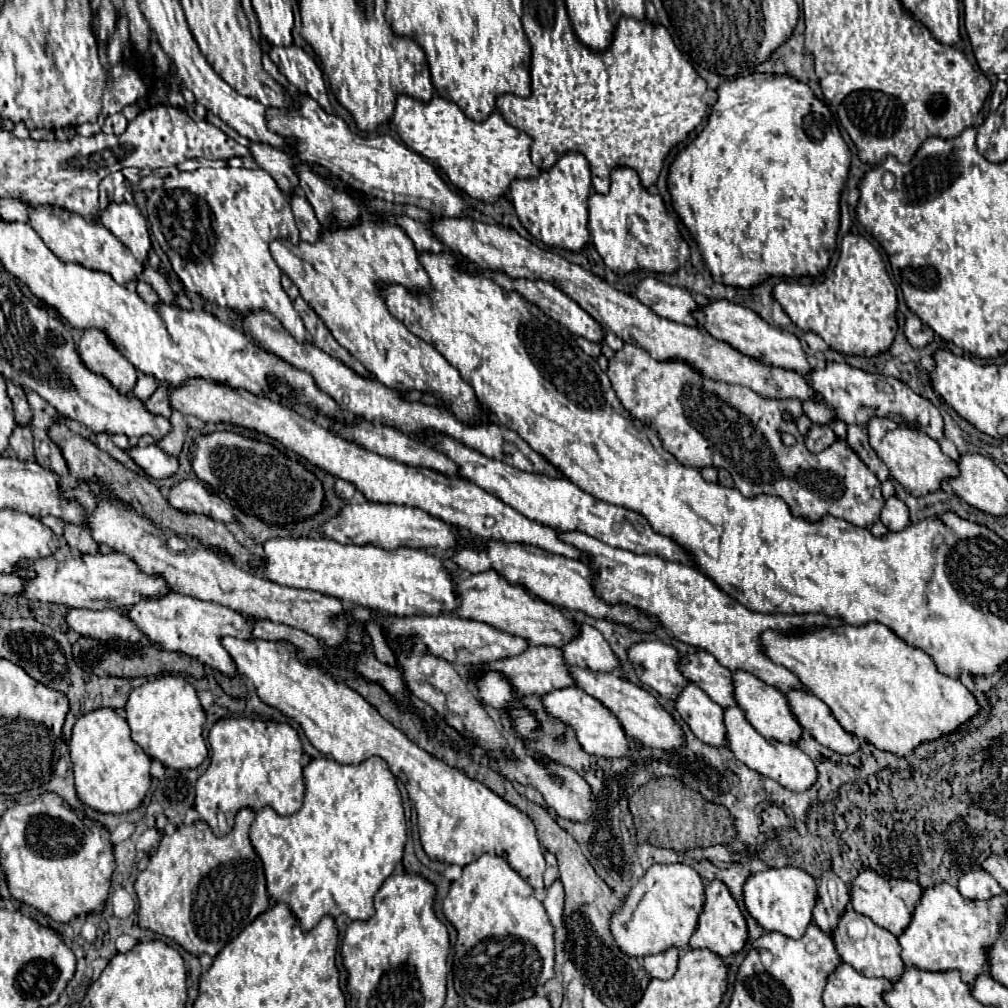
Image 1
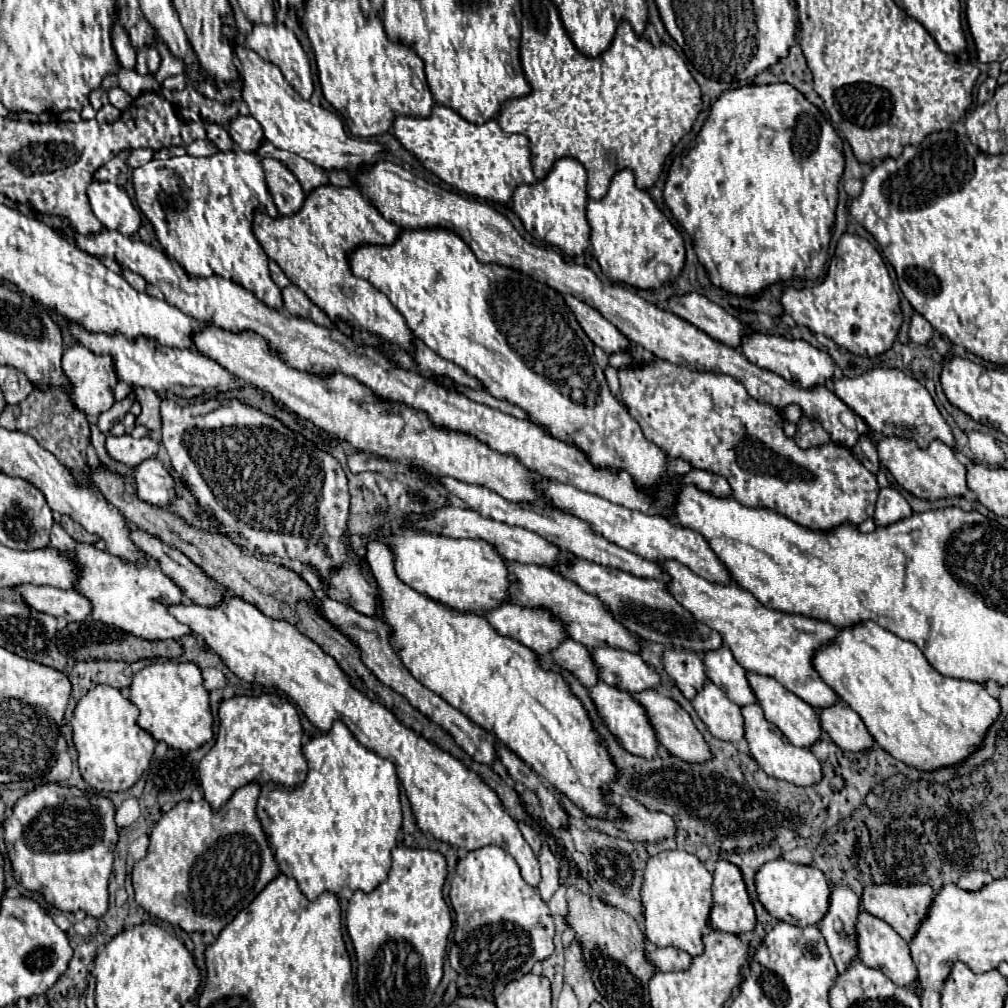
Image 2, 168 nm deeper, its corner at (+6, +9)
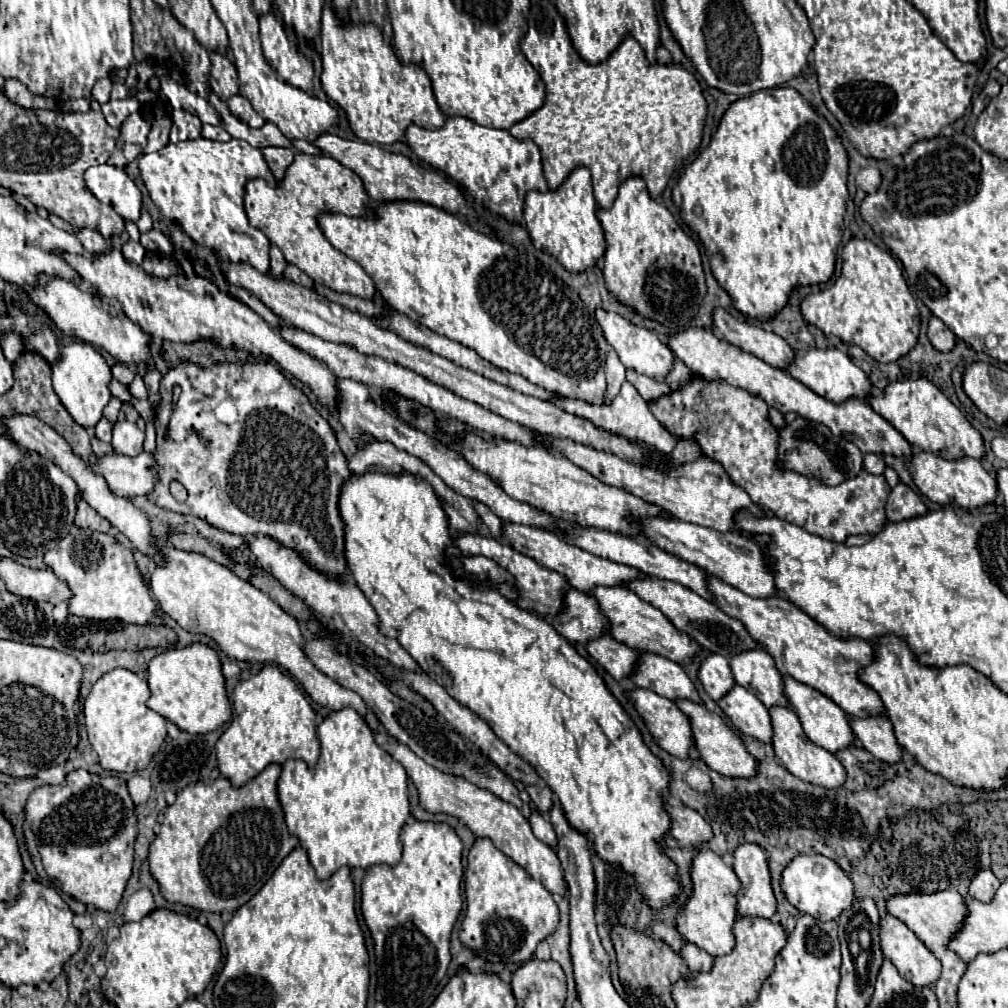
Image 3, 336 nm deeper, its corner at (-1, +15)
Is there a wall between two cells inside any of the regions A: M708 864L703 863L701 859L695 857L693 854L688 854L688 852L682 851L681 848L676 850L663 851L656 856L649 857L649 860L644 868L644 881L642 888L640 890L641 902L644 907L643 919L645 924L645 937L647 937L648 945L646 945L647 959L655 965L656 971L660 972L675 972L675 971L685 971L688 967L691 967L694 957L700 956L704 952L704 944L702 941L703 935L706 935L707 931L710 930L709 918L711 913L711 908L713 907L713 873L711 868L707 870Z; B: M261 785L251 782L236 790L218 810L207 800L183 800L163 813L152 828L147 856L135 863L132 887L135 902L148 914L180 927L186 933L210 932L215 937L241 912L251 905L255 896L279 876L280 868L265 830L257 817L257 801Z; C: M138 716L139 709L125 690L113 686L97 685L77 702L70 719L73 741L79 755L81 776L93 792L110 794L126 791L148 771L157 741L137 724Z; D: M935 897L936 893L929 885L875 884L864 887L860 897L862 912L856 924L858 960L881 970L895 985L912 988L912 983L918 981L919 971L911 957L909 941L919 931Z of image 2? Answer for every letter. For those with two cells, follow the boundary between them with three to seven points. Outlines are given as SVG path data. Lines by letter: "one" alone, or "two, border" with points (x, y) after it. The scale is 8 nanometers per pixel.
A: two, border (649, 944), (654, 944), (658, 947), (671, 945), (683, 949), (694, 956)
B: one
C: one
D: two, border (862, 910), (864, 909), (886, 921), (908, 942)

